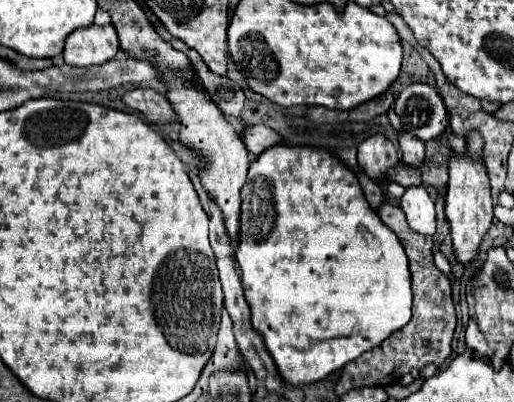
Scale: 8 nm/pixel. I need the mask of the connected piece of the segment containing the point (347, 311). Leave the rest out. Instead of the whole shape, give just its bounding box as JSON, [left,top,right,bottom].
[236,145,412,383]

